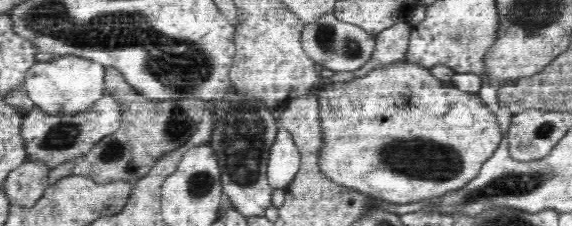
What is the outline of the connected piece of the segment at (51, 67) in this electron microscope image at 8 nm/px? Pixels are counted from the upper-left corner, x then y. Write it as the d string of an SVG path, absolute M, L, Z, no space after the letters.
M59 55L53 60L34 63L25 74L24 86L34 106L48 114L73 115L90 108L105 94L105 68L102 63L78 55Z

